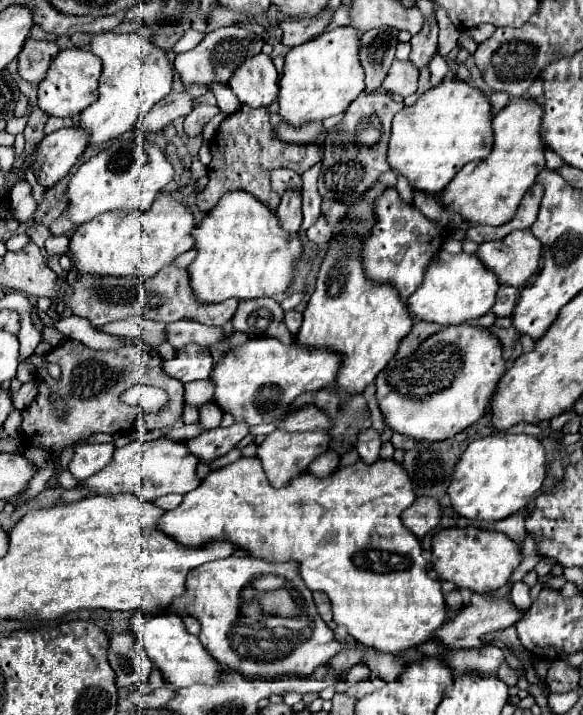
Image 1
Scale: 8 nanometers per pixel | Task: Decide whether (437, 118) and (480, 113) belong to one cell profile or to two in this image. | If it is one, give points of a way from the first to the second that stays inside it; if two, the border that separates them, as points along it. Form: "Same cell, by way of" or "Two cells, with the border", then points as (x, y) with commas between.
Same cell, by way of (459, 125)

